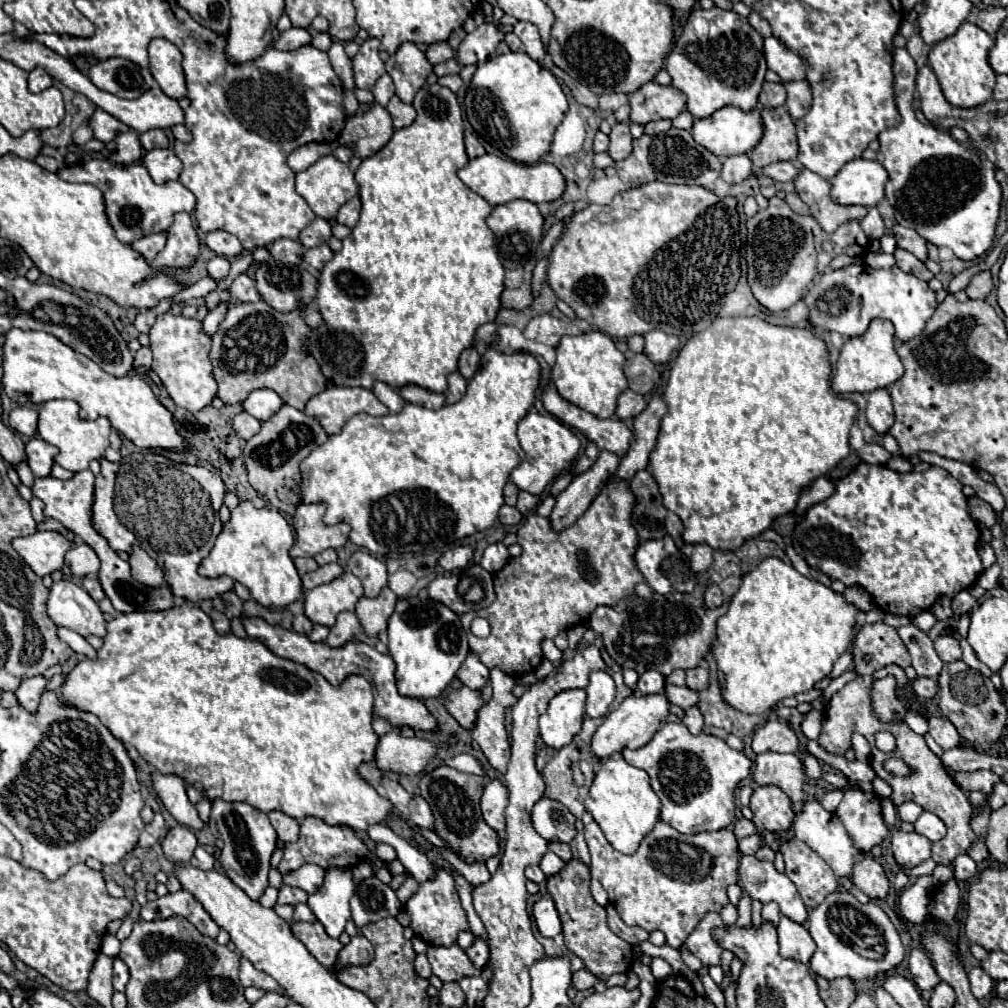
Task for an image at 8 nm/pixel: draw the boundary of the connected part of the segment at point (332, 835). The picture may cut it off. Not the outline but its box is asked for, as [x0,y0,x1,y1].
[279,817,367,873]

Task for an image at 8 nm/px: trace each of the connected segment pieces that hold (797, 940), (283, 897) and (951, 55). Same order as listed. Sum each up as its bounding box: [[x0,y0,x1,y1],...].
[[777,917,817,965],[279,887,307,905],[929,23,997,107]]

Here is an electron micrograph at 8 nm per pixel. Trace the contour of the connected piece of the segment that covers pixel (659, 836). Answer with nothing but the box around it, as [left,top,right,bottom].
[585,821,739,949]

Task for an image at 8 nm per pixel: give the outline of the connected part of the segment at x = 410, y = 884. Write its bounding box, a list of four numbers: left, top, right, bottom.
[397,877,419,905]

